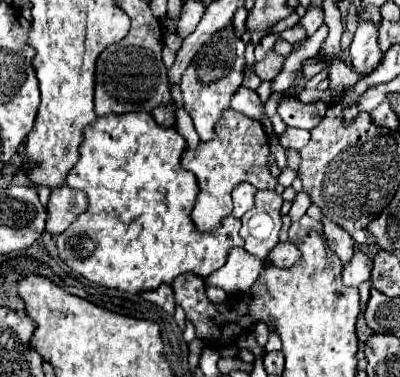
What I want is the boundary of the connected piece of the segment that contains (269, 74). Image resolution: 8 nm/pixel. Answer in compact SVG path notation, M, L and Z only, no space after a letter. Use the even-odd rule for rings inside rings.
M269 52L265 56L265 60L261 60L261 62L253 64L253 66L245 64L243 66L243 76L257 74L261 80L273 80L281 72L281 66L283 66L283 58L275 56L275 52Z

